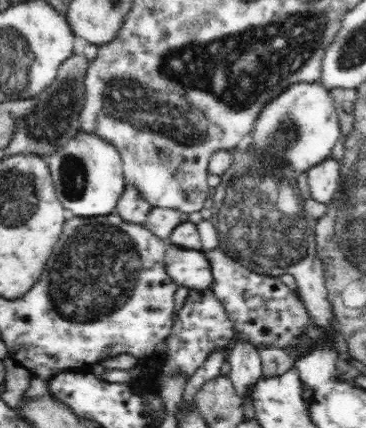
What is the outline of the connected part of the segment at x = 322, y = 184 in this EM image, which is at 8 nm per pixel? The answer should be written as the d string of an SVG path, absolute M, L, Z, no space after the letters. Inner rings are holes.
M329 157L315 167L306 171L311 198L328 204L340 188L341 164Z

